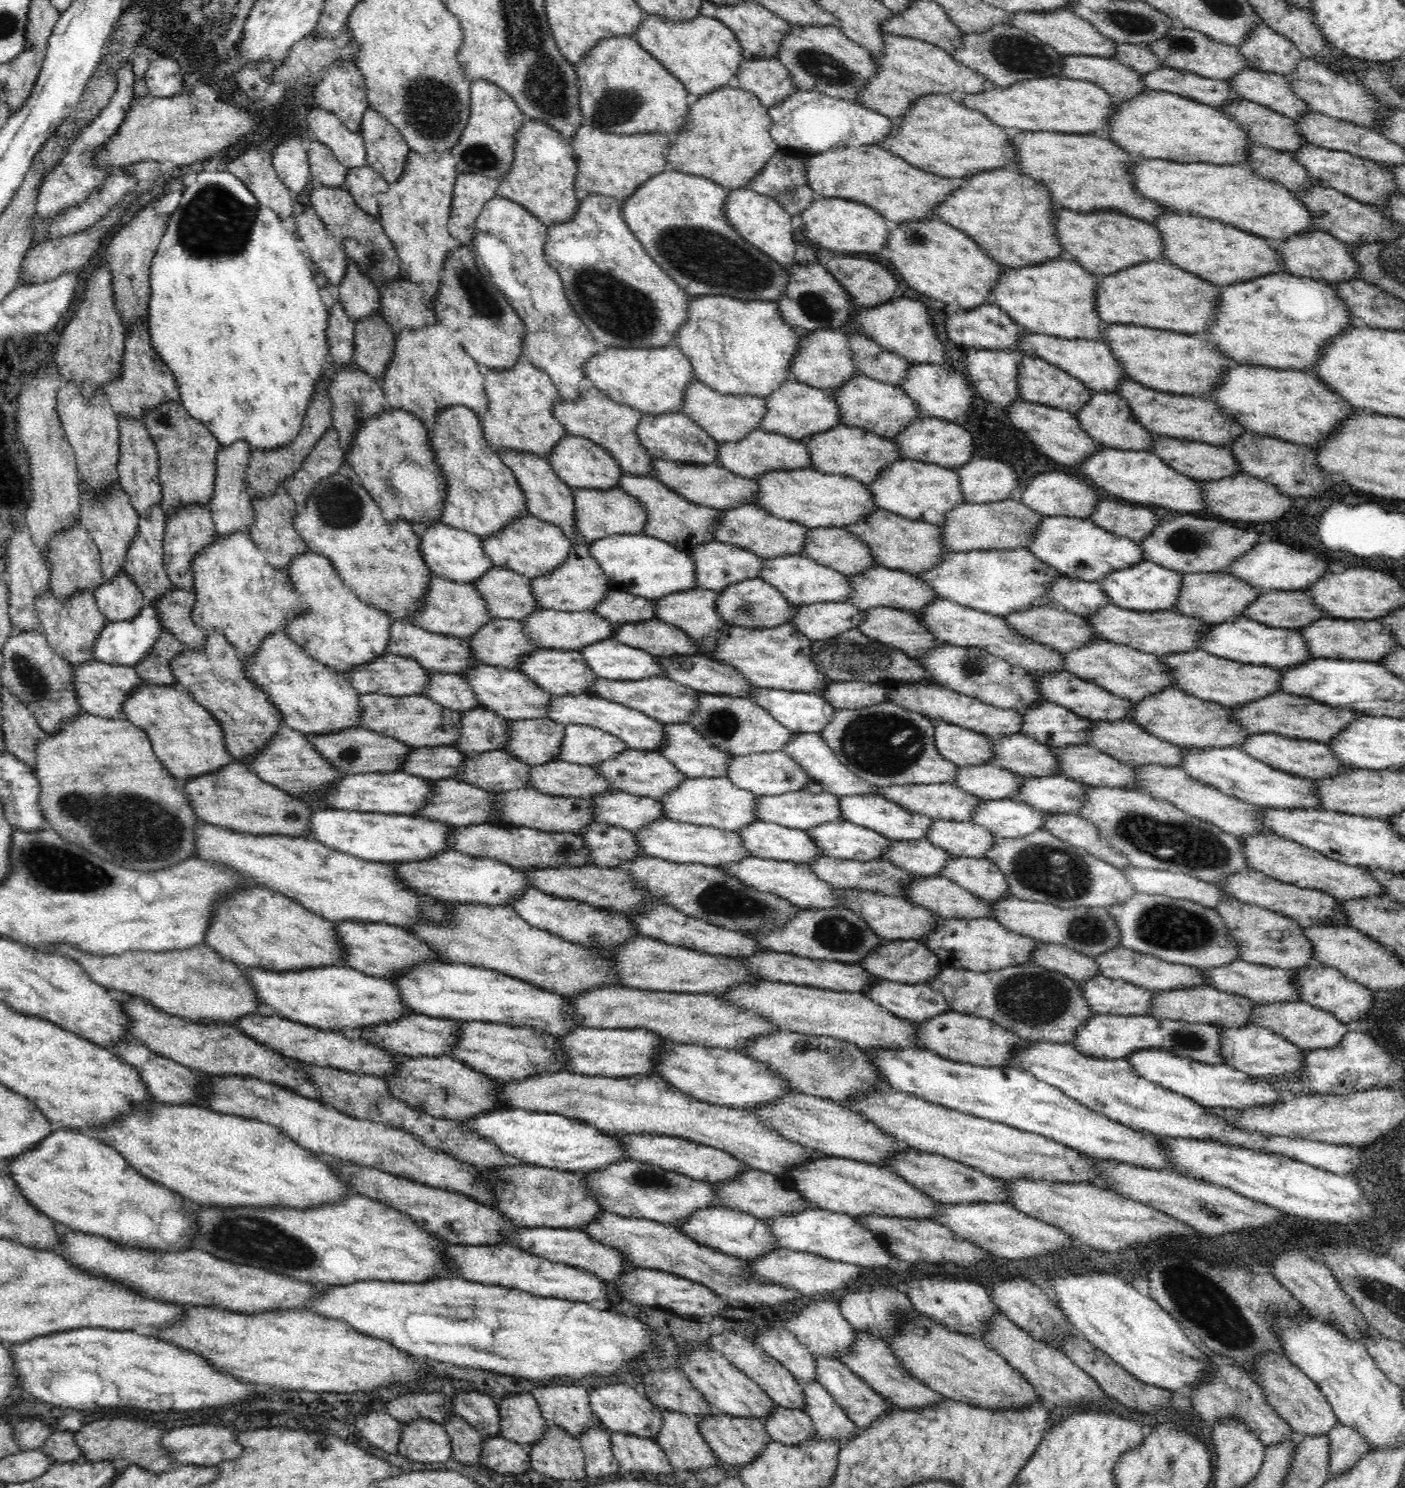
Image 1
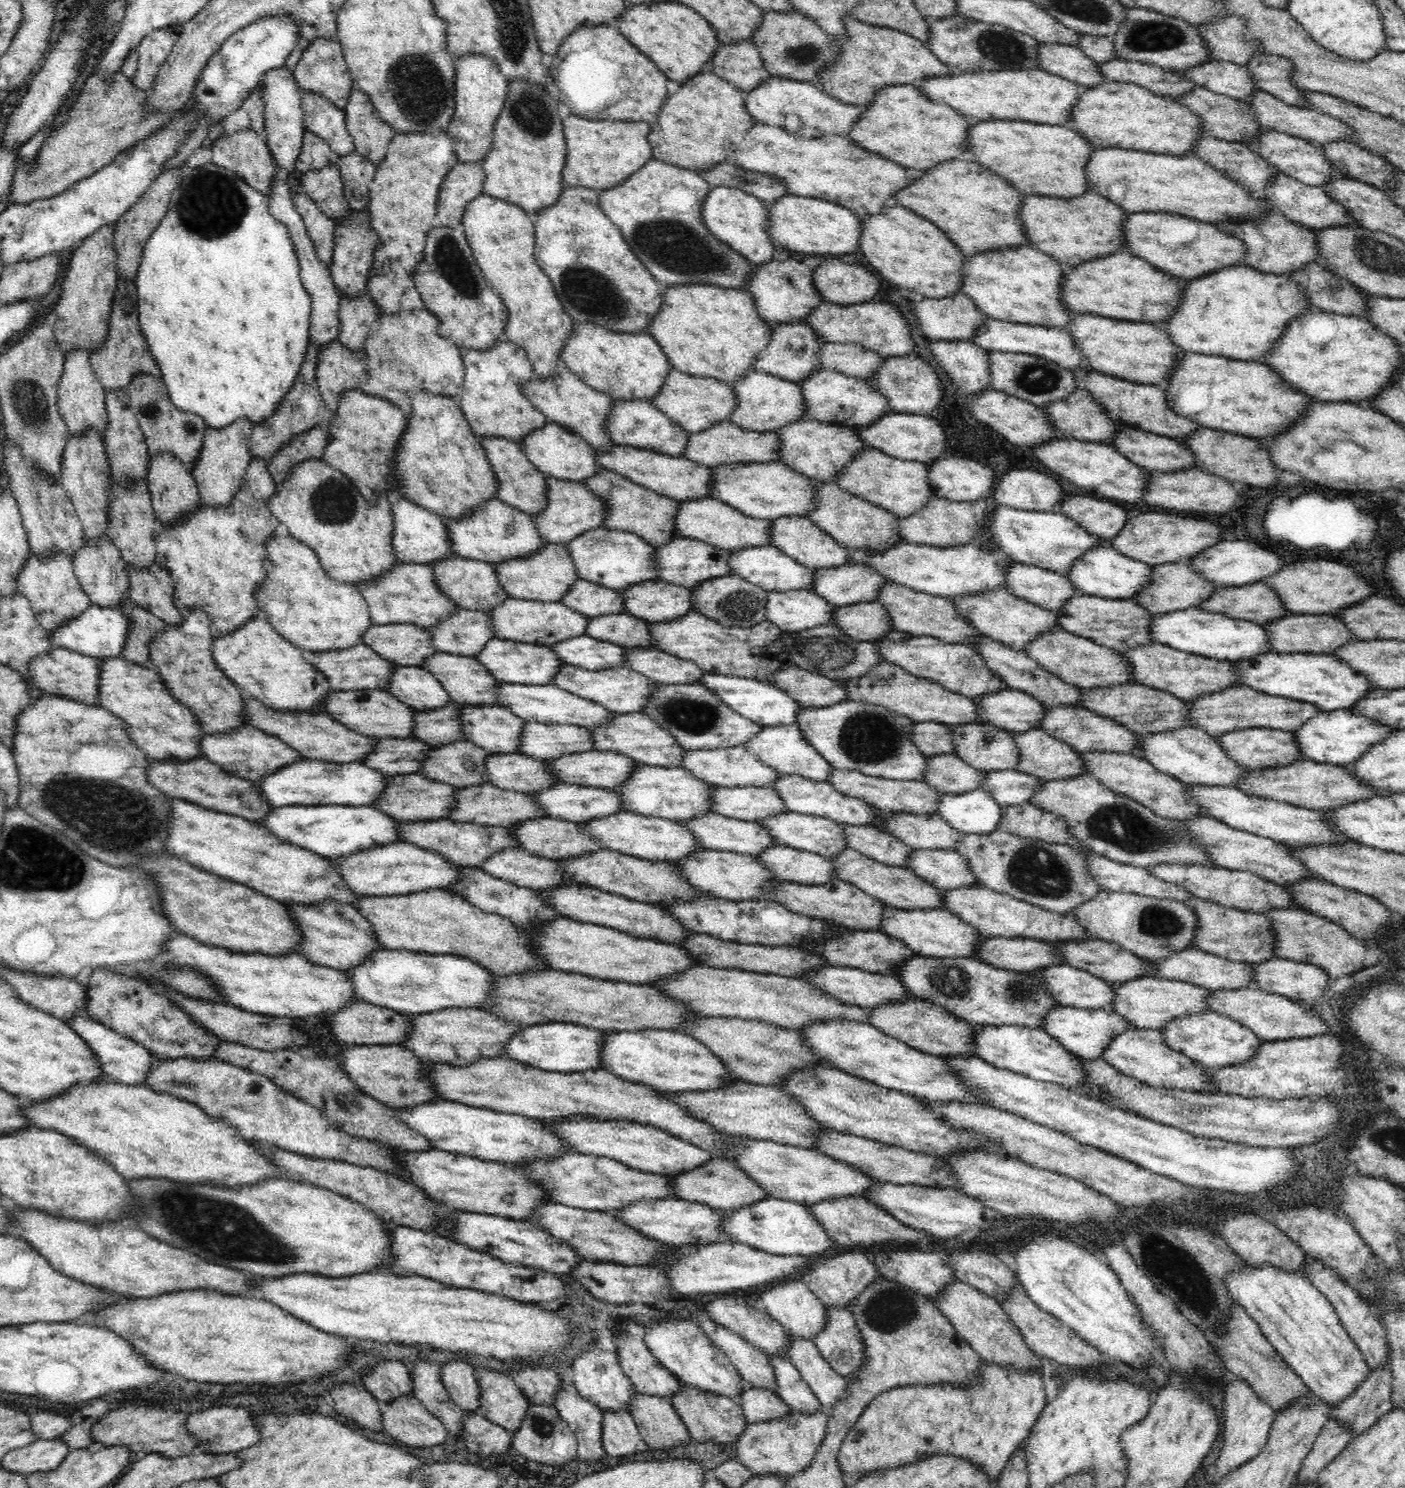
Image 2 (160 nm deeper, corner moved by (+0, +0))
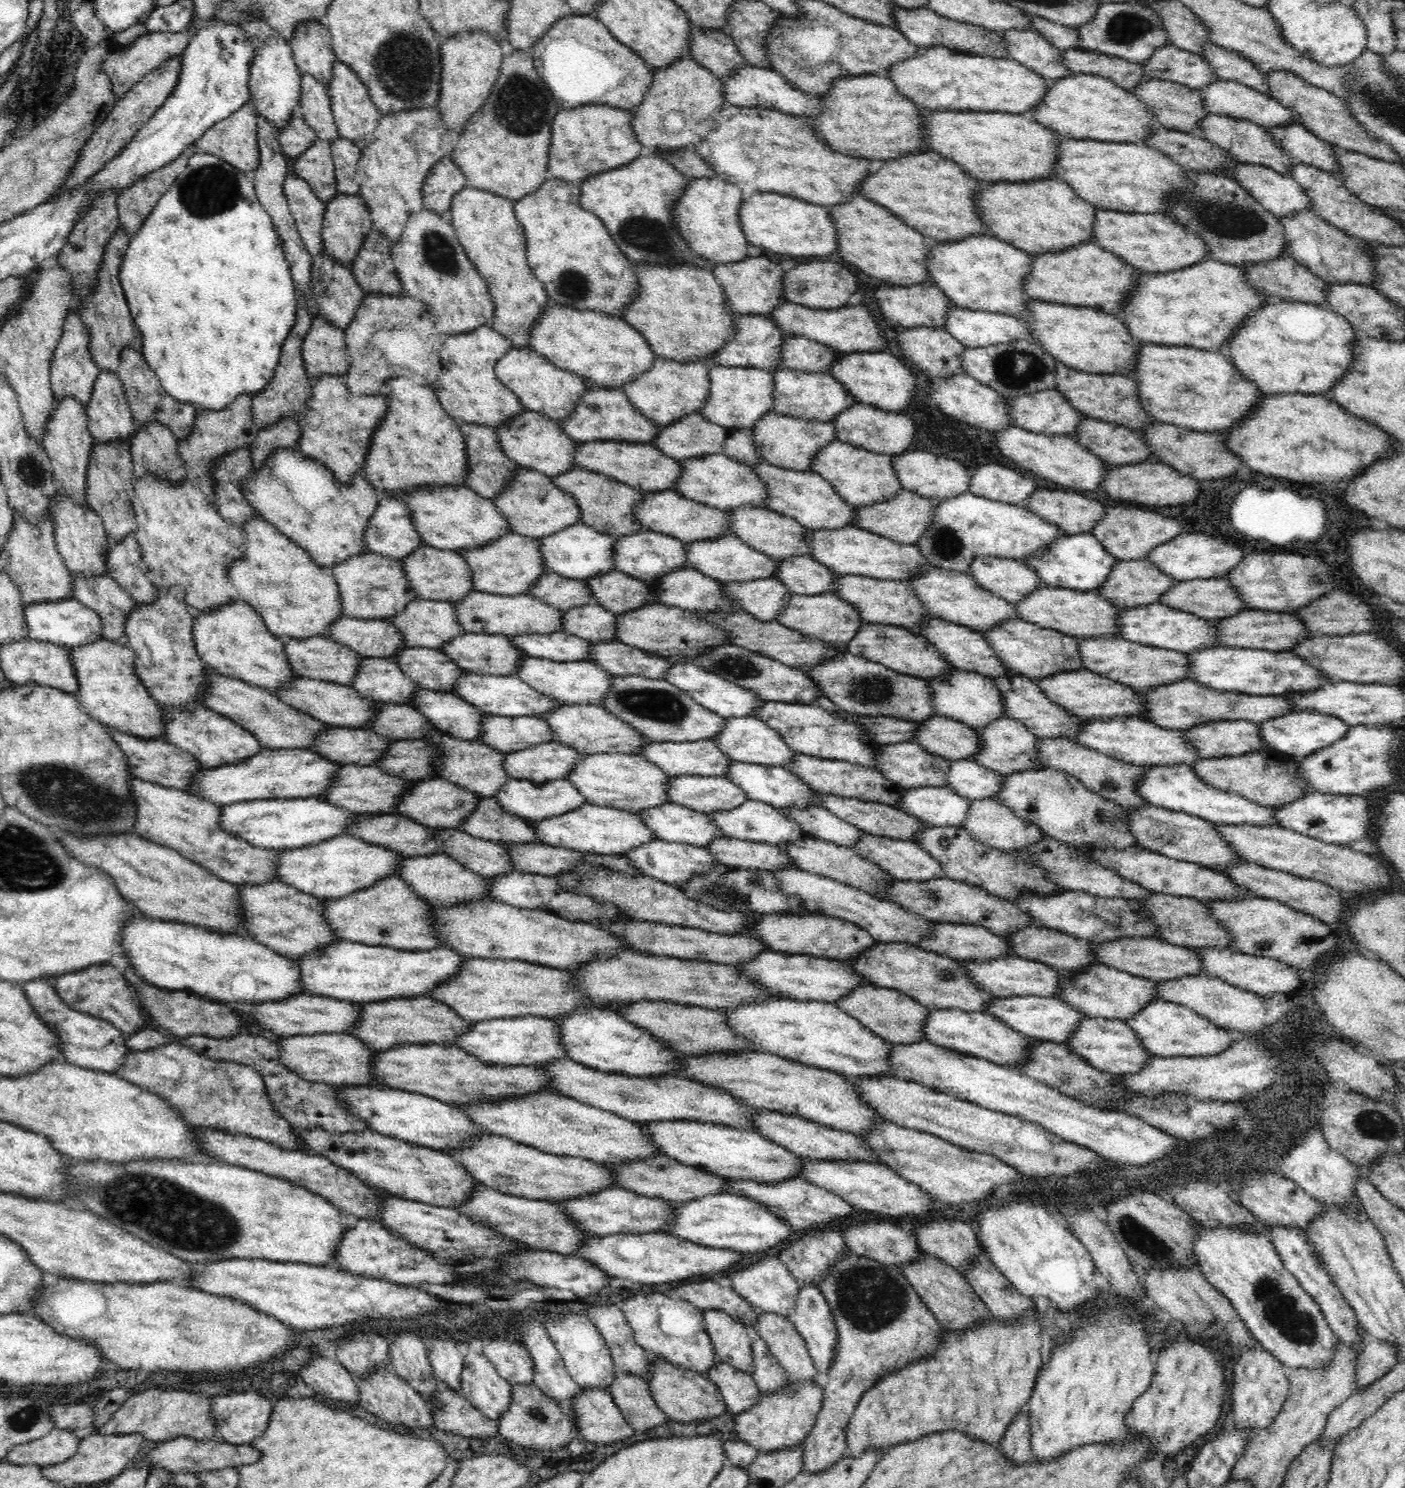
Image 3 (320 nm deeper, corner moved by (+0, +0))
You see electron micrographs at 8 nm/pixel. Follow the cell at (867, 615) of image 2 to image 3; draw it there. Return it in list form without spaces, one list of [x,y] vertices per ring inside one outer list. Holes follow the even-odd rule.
[[[832,591],[810,596],[794,593],[789,596],[789,602],[790,605],[779,612],[776,621],[792,630],[797,630],[800,634],[817,638],[825,644],[846,645],[854,638],[862,624],[859,612],[849,602],[842,600]]]

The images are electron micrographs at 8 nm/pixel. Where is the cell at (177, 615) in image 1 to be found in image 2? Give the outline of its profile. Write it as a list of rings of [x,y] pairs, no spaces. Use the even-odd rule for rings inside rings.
[[[156,562],[147,569],[128,564],[127,571],[131,600],[167,624],[181,625],[183,614],[172,600],[173,584],[168,571]]]

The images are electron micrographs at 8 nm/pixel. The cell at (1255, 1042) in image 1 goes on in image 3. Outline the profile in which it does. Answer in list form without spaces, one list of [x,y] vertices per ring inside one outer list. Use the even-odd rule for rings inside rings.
[[[1162,999],[1149,1002],[1145,1009],[1127,1018],[1125,1023],[1134,1029],[1141,1045],[1150,1054],[1161,1057],[1205,1057],[1225,1051],[1238,1034],[1232,1030],[1224,1031],[1220,1026],[1202,1018],[1194,1010]]]

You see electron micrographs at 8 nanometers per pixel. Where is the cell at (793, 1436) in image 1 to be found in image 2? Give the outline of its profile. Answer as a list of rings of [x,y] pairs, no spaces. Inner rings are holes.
[[[747,1384],[738,1398],[747,1422],[754,1424],[768,1419],[785,1419],[792,1410],[775,1392]]]

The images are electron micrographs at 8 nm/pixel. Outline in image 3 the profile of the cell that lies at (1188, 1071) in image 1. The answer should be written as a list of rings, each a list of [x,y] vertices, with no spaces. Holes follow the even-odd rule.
[[[1084,1017],[1065,1042],[1065,1045],[1086,1062],[1089,1062],[1096,1070],[1114,1075],[1137,1073],[1154,1056],[1141,1045],[1141,1038],[1137,1037],[1133,1028],[1125,1021],[1105,1019],[1102,1017]]]

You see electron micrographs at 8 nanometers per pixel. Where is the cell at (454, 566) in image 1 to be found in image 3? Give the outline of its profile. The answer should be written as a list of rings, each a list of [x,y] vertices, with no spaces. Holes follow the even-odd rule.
[[[382,498],[378,505],[363,534],[367,550],[401,560],[420,545],[426,545],[414,528],[406,503]]]

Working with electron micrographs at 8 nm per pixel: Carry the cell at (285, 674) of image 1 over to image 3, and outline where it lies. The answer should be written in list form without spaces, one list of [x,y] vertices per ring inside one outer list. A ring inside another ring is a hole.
[[[240,599],[228,601],[217,609],[193,611],[193,615],[196,618],[193,622],[194,645],[208,668],[216,669],[224,676],[238,678],[270,692],[287,687],[296,677],[293,668],[287,661],[282,640],[268,630],[261,615],[246,601]]]

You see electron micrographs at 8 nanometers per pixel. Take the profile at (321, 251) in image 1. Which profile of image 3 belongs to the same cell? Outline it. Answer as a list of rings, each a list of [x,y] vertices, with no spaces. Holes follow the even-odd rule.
[[[286,173],[283,184],[286,200],[293,214],[299,235],[311,255],[325,250],[321,235],[325,202],[296,173]]]

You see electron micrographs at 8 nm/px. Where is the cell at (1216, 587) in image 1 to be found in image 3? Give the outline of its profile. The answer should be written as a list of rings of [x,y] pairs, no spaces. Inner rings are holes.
[[[1119,560],[1113,564],[1109,577],[1095,591],[1118,607],[1137,607],[1158,603],[1161,596],[1177,582],[1178,580],[1164,574],[1149,560]]]

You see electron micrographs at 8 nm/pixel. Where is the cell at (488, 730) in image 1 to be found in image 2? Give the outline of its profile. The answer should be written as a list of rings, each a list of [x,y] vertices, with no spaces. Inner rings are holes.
[[[448,702],[448,705],[440,709],[429,711],[416,711],[411,737],[417,738],[432,747],[463,739],[461,730],[461,708],[456,702]]]

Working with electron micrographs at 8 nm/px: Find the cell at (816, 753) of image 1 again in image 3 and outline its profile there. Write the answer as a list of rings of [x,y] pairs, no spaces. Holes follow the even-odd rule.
[[[752,716],[730,717],[725,722],[725,727],[713,738],[713,741],[726,756],[738,762],[787,768],[787,764],[793,759],[794,754],[794,750],[782,740],[777,730]]]

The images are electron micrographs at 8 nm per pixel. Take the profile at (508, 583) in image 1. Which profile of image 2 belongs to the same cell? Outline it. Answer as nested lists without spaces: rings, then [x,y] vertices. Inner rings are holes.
[[[452,556],[428,565],[433,570],[434,582],[438,588],[460,608],[487,612],[510,597],[504,592],[496,571],[490,563]]]

